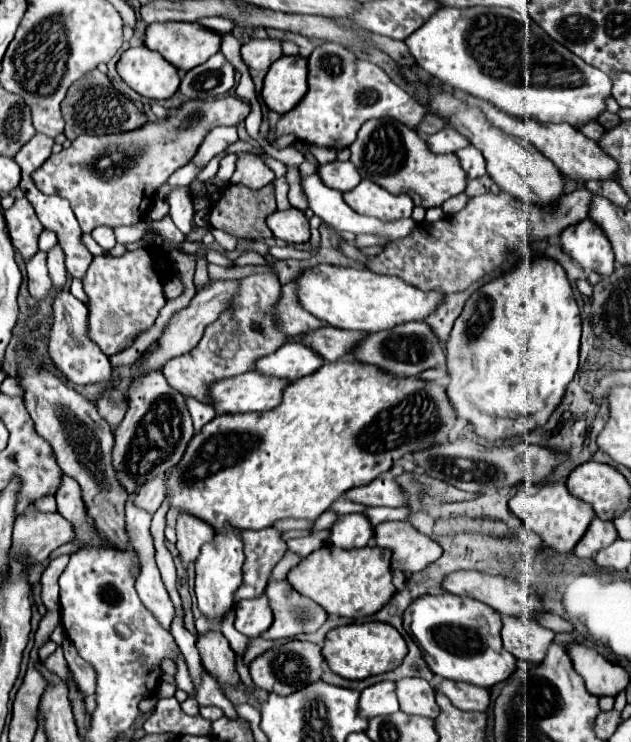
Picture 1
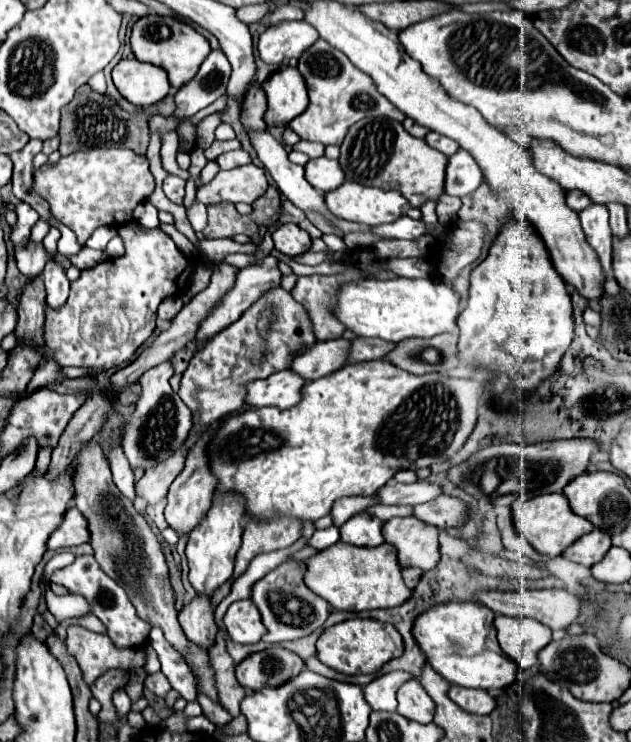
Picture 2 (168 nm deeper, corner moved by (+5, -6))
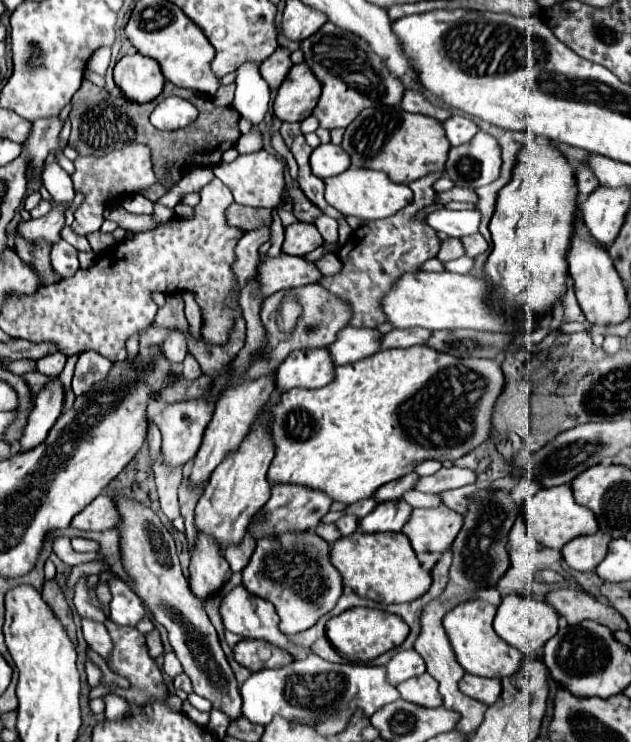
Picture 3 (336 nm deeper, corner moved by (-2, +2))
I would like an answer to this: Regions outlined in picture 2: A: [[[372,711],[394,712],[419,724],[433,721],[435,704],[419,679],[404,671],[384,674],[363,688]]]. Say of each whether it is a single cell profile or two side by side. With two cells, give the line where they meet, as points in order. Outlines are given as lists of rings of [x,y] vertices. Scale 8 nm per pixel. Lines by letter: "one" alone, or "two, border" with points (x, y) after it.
A: two, border (412, 677), (396, 691), (396, 710)

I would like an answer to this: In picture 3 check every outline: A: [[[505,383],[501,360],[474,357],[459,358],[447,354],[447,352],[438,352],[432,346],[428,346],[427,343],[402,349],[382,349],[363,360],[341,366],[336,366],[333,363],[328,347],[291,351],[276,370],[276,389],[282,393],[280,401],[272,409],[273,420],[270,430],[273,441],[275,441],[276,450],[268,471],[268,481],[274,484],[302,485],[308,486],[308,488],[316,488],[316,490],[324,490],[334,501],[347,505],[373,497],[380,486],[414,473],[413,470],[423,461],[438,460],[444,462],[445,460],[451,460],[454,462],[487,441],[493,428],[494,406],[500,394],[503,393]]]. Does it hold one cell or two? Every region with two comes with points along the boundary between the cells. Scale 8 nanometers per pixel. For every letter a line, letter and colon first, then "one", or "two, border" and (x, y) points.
A: two, border (336, 366), (334, 368), (334, 378), (329, 383), (320, 387), (292, 387), (282, 393)

